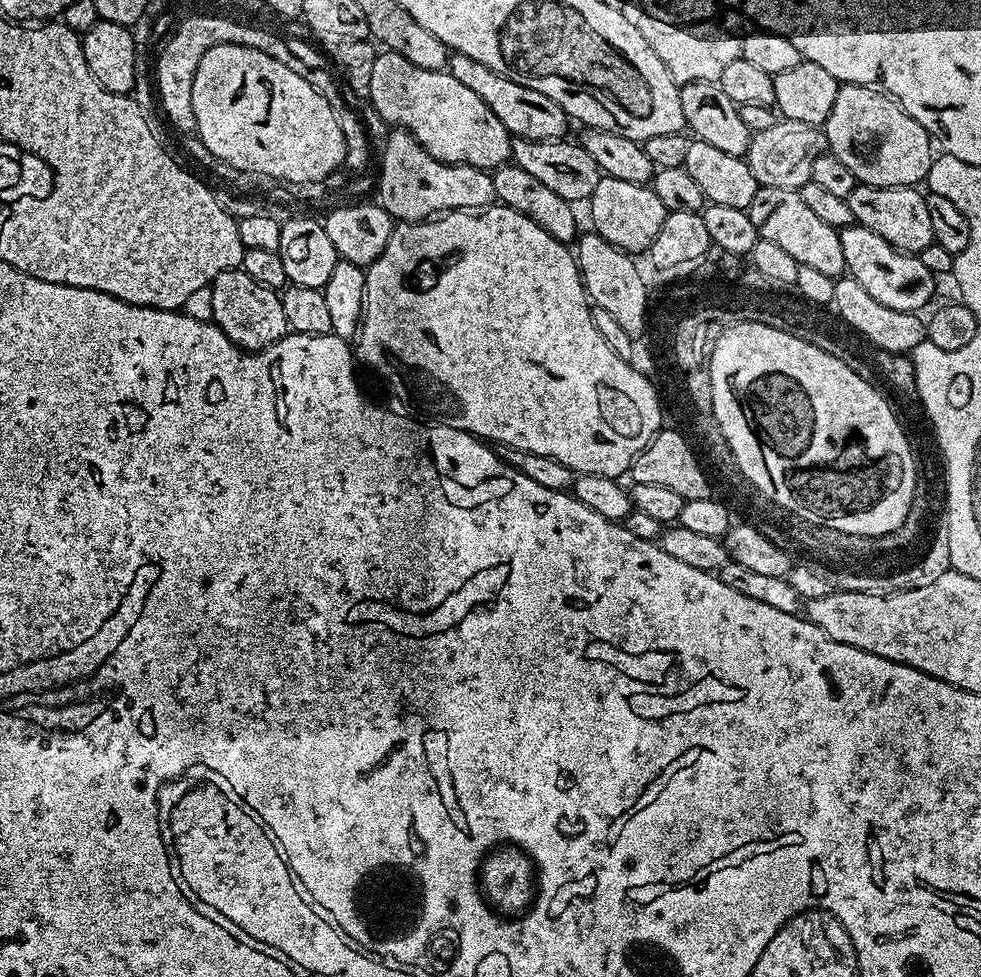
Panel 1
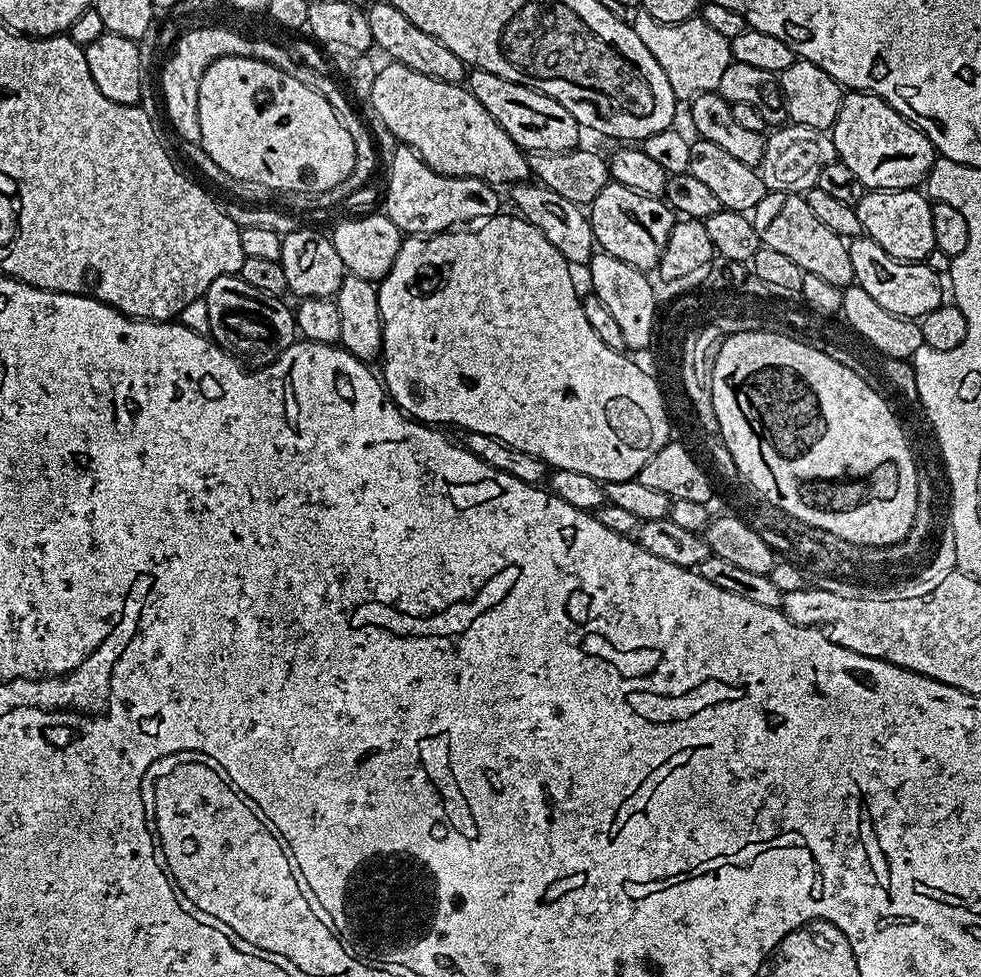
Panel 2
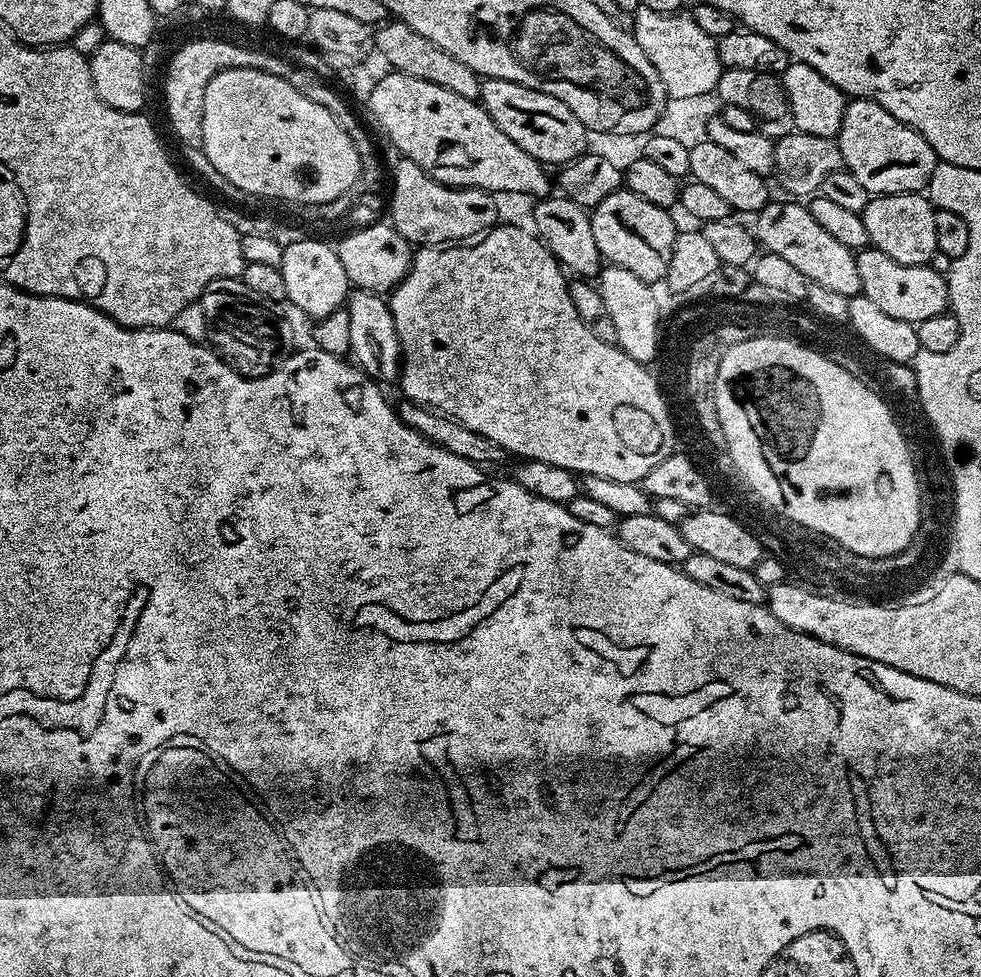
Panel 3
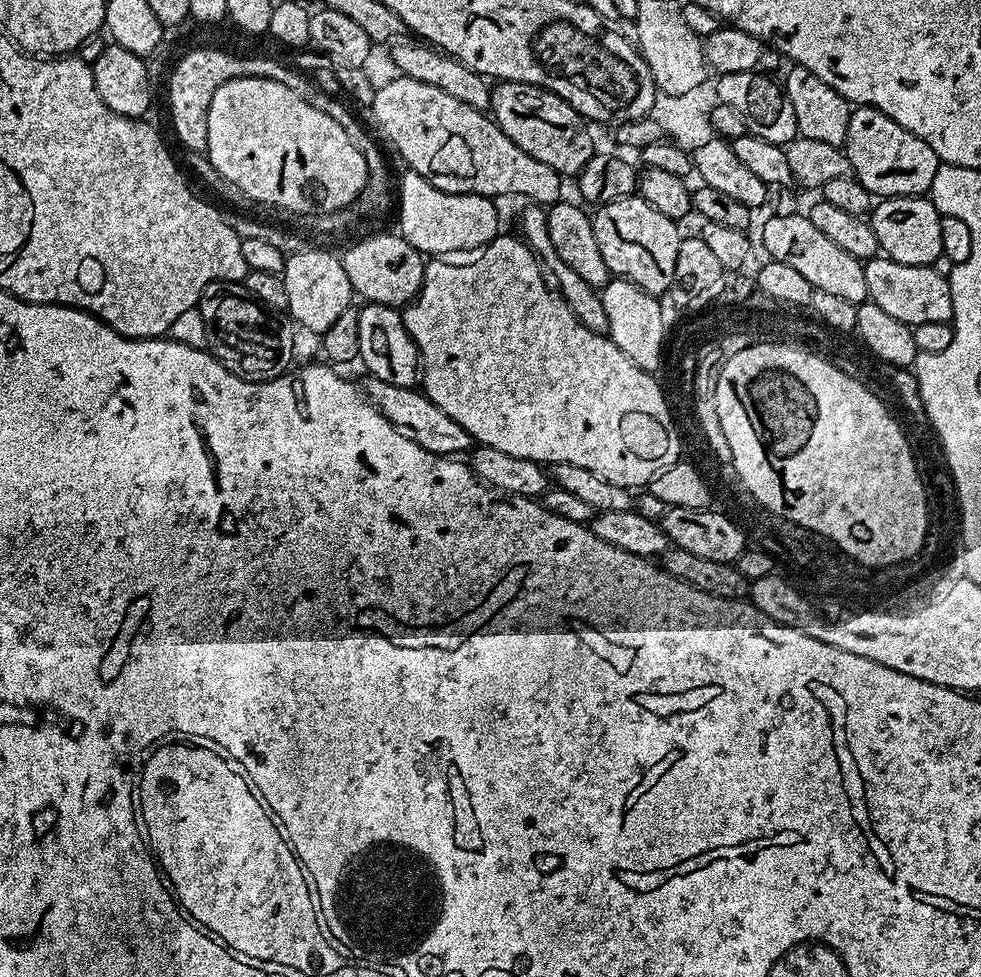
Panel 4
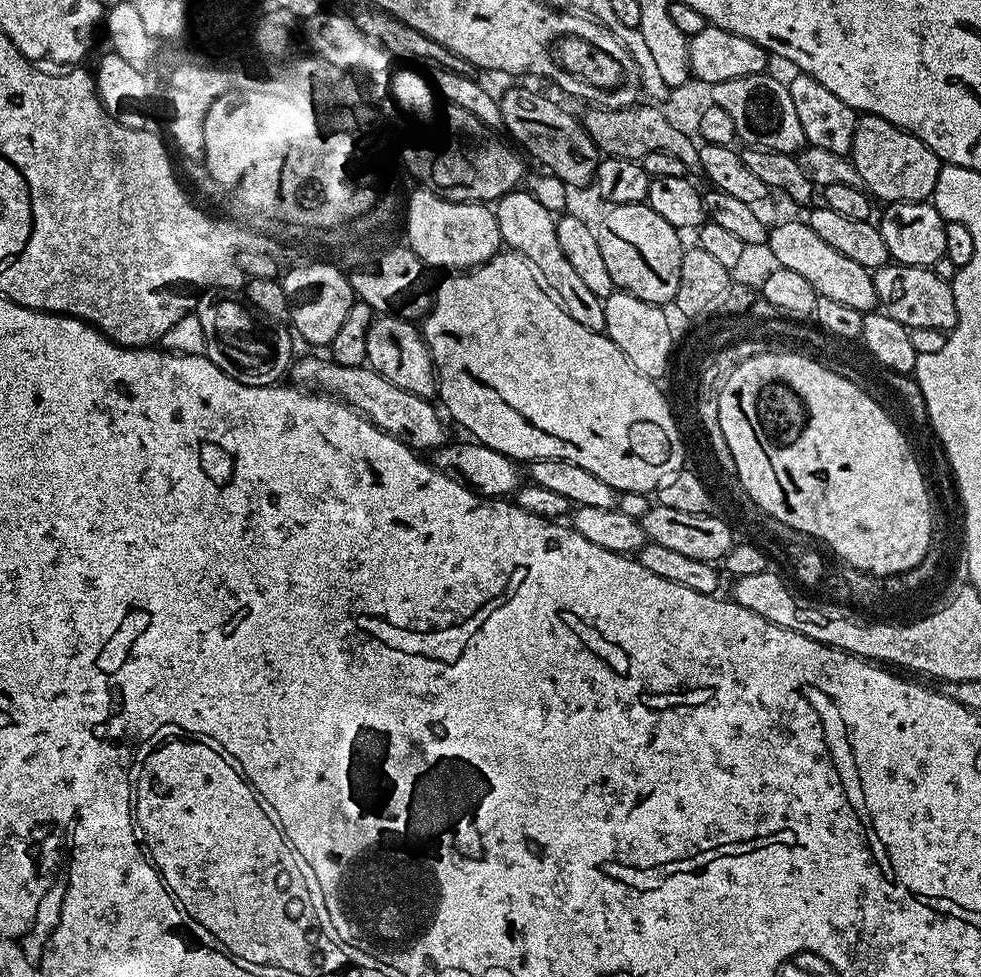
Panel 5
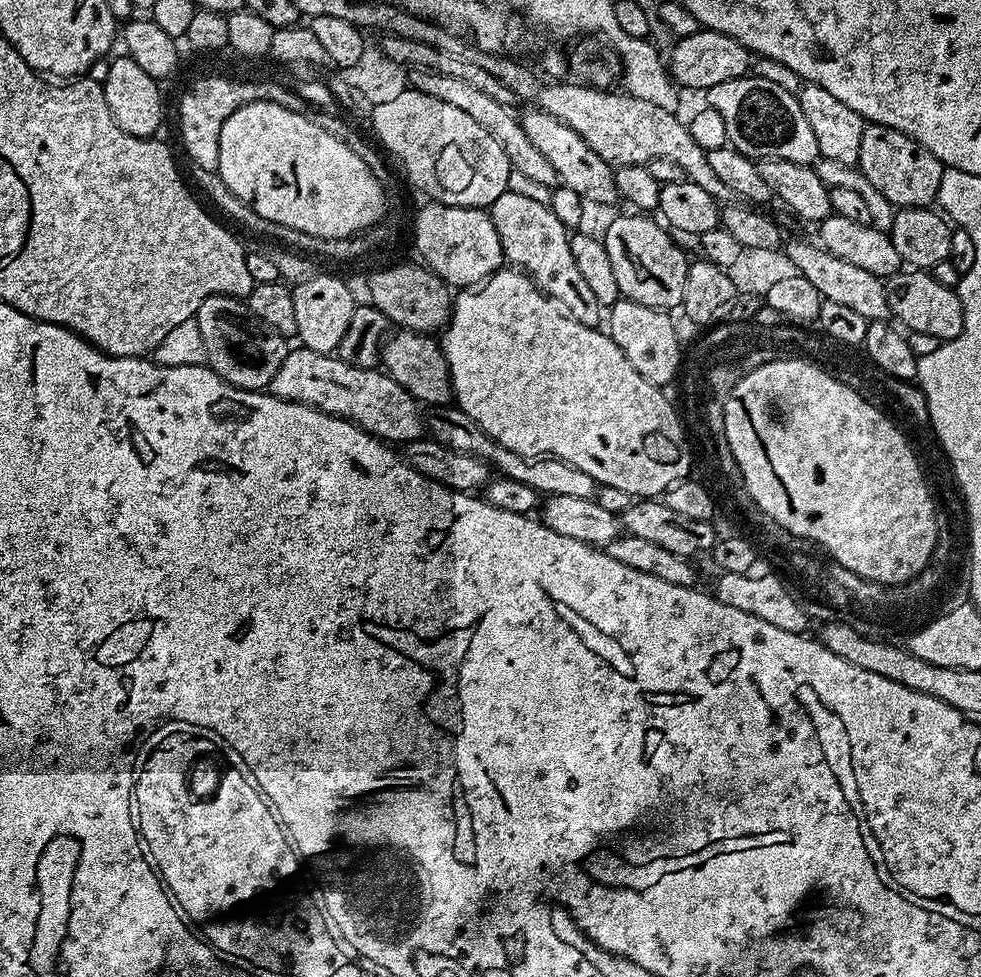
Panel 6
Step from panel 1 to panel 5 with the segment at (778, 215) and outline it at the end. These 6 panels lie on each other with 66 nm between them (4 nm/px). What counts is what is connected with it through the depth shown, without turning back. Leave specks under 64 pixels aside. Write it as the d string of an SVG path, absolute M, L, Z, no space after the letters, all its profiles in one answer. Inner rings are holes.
M803 219L784 220L777 228L773 227L768 234L767 251L772 251L775 263L786 270L794 270L802 274L810 286L814 286L817 296L825 296L834 302L842 302L853 310L869 313L877 307L876 291L872 281L873 273L867 268L858 266L858 262L846 258L846 254L838 254L834 246L822 242L814 230Z

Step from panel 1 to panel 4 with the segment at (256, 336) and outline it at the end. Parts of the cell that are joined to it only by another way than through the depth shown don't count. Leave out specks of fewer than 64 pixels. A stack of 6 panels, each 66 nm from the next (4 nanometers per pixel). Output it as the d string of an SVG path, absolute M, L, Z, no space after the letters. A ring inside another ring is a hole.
M215 280L207 284L200 295L199 312L204 323L203 343L207 351L238 378L260 384L263 380L273 380L275 376L283 376L289 371L288 363L296 348L293 321L283 311L258 302L258 298L254 298L242 282Z

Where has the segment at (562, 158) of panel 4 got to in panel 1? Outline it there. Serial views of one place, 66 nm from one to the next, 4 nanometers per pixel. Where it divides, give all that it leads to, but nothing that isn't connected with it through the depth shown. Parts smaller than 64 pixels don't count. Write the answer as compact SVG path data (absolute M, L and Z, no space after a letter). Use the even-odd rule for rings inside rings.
M453 55L449 59L447 71L452 73L462 86L470 86L494 114L498 114L498 122L513 137L521 140L558 140L565 135L570 118L565 112L554 103L546 94L538 94L538 90L530 90L518 82L514 82L505 76L499 76L494 70L490 70L489 65L482 62L474 62L474 58L469 56Z

